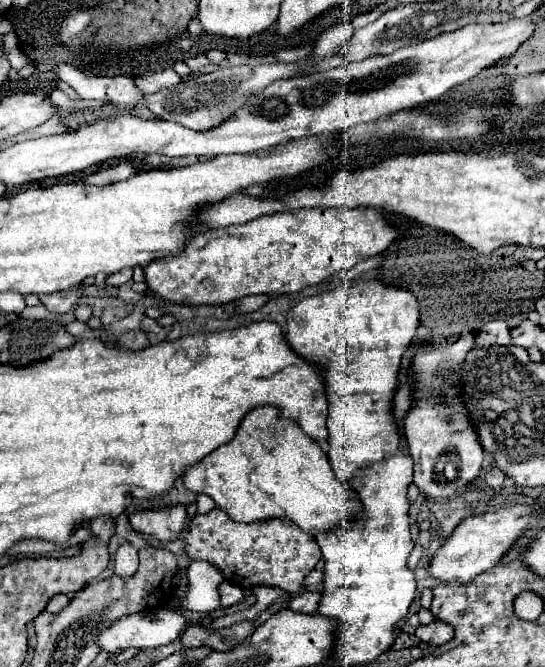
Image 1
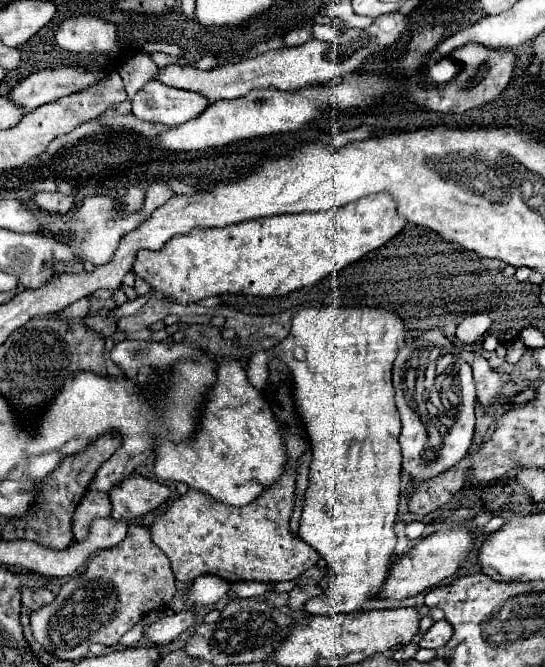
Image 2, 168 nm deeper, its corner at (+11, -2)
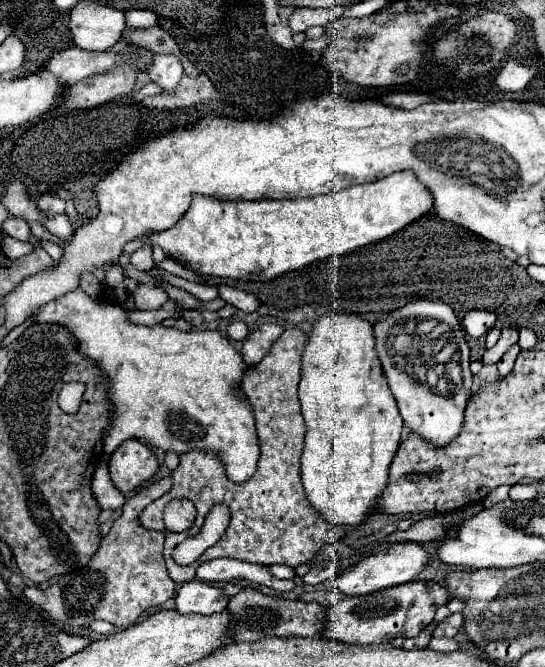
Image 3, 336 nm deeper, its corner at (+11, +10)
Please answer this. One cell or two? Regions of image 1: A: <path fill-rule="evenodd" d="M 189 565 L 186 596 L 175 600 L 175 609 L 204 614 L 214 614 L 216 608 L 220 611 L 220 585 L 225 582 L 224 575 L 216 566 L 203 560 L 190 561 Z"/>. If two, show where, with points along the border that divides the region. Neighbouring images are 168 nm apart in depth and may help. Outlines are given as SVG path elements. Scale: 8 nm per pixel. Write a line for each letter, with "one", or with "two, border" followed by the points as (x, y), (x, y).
A: one

